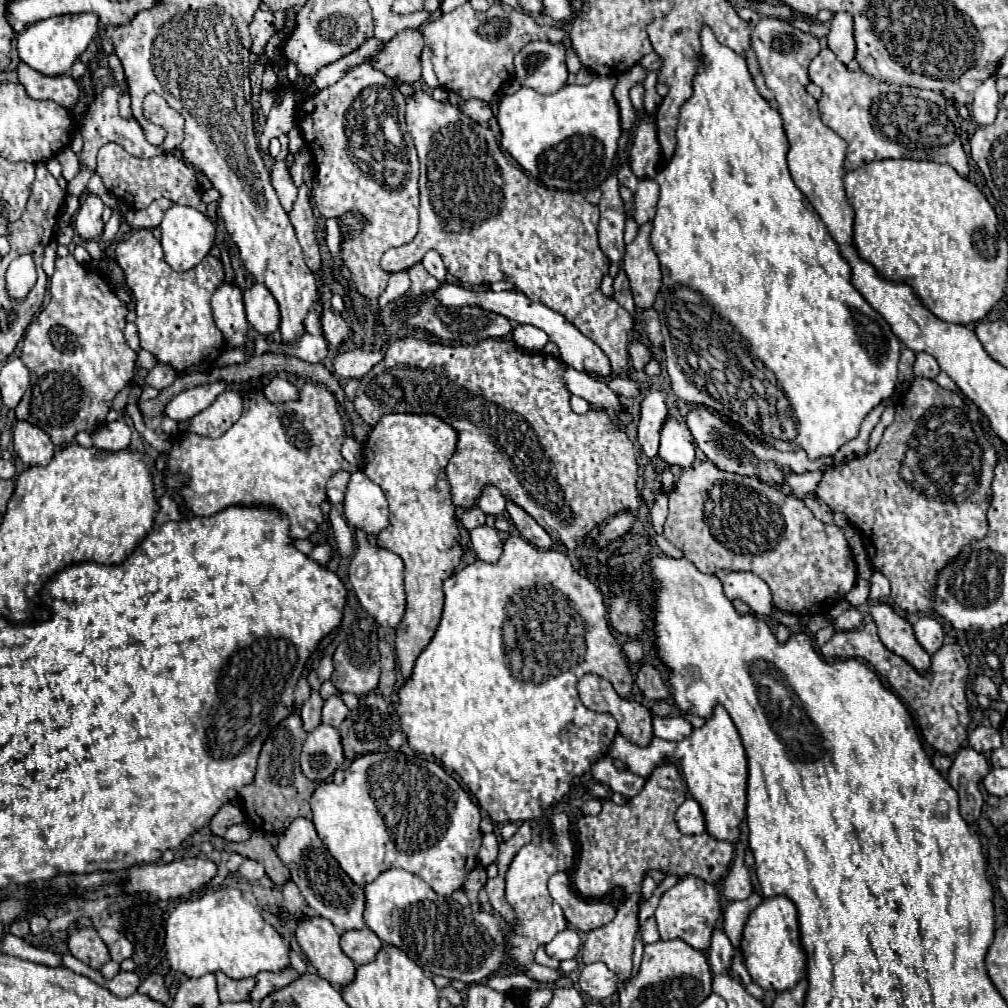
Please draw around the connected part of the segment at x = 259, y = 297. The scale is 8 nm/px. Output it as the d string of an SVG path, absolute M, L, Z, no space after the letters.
M255 282L253 286L245 288L243 300L247 320L259 334L273 334L279 328L279 308L265 284Z

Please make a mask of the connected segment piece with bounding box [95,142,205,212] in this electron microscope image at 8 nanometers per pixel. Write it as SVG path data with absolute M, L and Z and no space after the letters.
M111 142L99 150L95 172L101 176L105 188L111 194L119 194L119 200L131 202L131 208L135 210L147 208L153 200L167 194L169 200L183 200L183 206L191 206L195 210L205 212L205 204L201 200L201 190L193 166L189 166L183 158L177 158L175 154L163 154L145 160L127 154L119 144Z

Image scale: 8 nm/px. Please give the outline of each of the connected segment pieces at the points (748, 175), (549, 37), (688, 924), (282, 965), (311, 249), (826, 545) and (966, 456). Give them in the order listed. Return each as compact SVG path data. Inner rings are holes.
M701 26L699 40L701 64L693 78L693 96L679 112L675 154L655 176L659 184L659 200L651 246L661 262L663 286L653 308L659 312L661 320L671 388L677 398L687 402L687 406L713 408L711 404L717 404L717 408L723 408L722 404L725 404L725 408L729 408L727 418L759 438L765 446L781 452L803 448L809 460L833 456L845 442L857 438L863 418L883 398L893 394L901 342L895 338L883 316L877 314L853 288L849 280L851 270L841 258L839 246L829 236L819 214L805 200L805 194L791 180L785 160L789 144L781 128L781 116L777 110L771 110L767 100L757 92L745 58L719 44L709 26ZM681 286L699 292L725 320L729 320L737 332L741 332L745 344L749 344L749 352L753 352L753 356L777 376L777 382L789 400L763 400L767 408L773 408L773 404L777 406L777 416L769 416L773 410L767 410L767 416L761 416L753 398L739 398L739 394L735 394L739 390L729 390L729 370L699 370L693 356L695 352L687 352L685 360L681 360L685 372L693 372L693 382L685 376L679 366L679 354L695 346L691 344L691 332L689 328L683 328L683 316L679 314L685 306L675 298L681 296L681 292L677 292ZM791 422L797 424L795 436L791 434Z
M469 2L449 14L441 14L421 26L425 46L431 48L433 70L439 84L457 92L461 98L477 98L489 102L499 88L513 76L513 56L533 40L553 44L565 42L565 30L537 24L531 16L515 12L511 6L495 2L487 12L475 12Z
M685 876L681 878L671 890L667 890L655 910L655 922L657 930L661 934L661 940L673 940L681 938L695 950L707 950L711 944L711 932L721 916L721 898L713 884L703 882L697 876Z
M223 888L197 900L181 902L165 924L165 950L171 968L189 978L223 972L231 980L289 968L289 946L263 914L237 888Z
M305 184L299 188L299 196L293 204L293 210L289 212L289 220L295 228L299 244L303 248L305 264L313 272L317 272L319 266L321 266L321 256L319 256L319 246L317 246L317 240L315 240L315 234L313 234L315 216L313 216L313 210L311 210L309 190L307 190Z
M695 462L685 468L675 490L669 494L669 516L663 536L675 544L699 572L713 574L719 568L753 572L767 582L773 594L773 606L785 614L827 614L857 582L857 566L839 526L831 524L831 538L827 524L817 520L813 512L793 496L785 496L763 482L719 470L713 462Z
M915 378L909 392L895 408L895 422L885 430L875 452L867 452L847 464L827 470L815 494L833 512L847 514L861 532L863 546L873 570L891 582L891 598L905 612L933 614L933 592L937 574L951 564L965 546L987 534L987 508L991 504L991 482L997 452L979 408L959 392L949 392L933 380Z

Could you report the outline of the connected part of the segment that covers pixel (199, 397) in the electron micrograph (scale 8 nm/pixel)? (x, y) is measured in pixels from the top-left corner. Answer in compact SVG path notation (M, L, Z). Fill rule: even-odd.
M215 382L215 384L207 384L207 386L197 386L197 388L185 390L185 392L177 394L165 406L165 416L175 420L175 422L189 420L195 414L199 414L201 410L205 410L217 398L217 394L221 394L223 390L225 390L223 382Z

